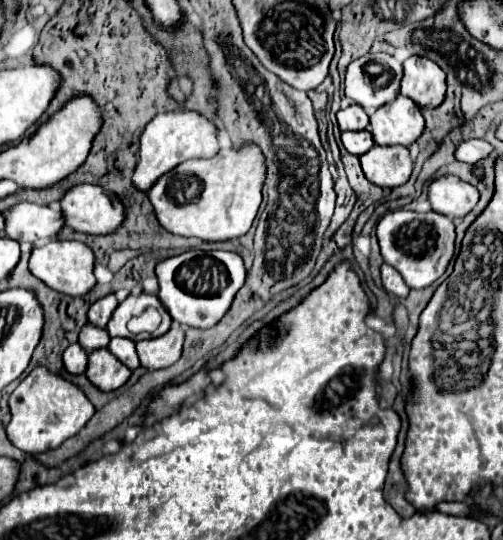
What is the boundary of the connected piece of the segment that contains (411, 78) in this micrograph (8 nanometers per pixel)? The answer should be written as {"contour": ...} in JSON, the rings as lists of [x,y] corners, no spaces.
{"contour":[[[426,57],[406,59],[400,83],[400,93],[410,97],[420,109],[438,107],[446,97],[446,75]]]}

